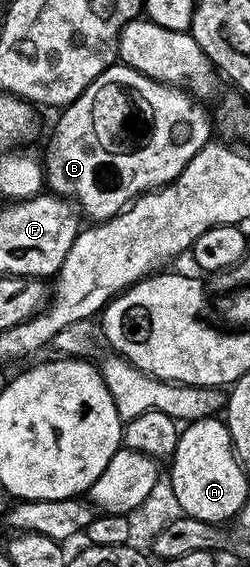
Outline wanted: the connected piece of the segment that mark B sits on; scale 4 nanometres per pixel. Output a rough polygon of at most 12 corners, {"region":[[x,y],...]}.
{"region":[[108,66],[59,111],[47,189],[93,223],[214,134],[181,87]]}

